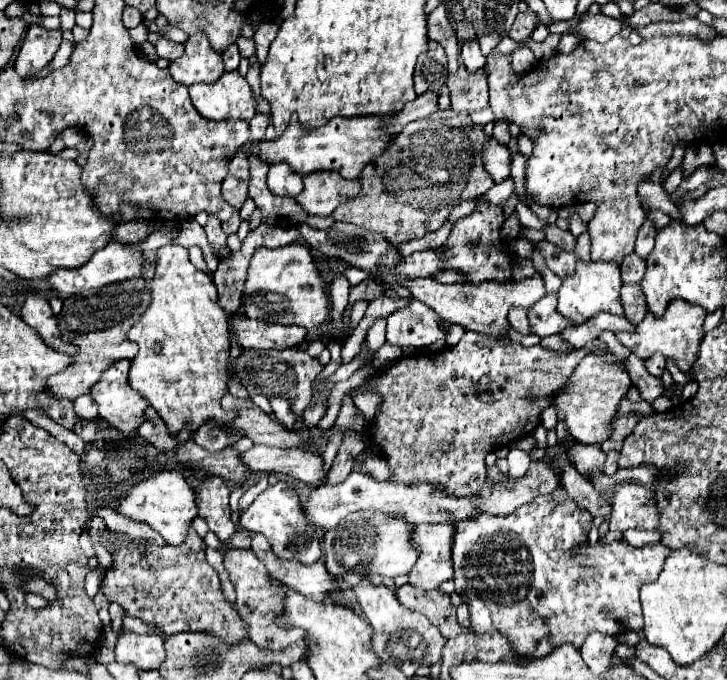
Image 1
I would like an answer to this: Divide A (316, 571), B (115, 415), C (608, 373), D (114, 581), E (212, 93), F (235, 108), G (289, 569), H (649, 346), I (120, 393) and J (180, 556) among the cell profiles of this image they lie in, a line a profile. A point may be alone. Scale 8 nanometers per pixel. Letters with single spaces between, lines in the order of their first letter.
A G
B I
C
D J
E F
H

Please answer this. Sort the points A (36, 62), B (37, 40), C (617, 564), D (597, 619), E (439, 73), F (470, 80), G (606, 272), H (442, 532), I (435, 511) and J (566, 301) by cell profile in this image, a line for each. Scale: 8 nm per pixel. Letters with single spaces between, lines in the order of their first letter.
A B
C D
E
F
G J
H
I

